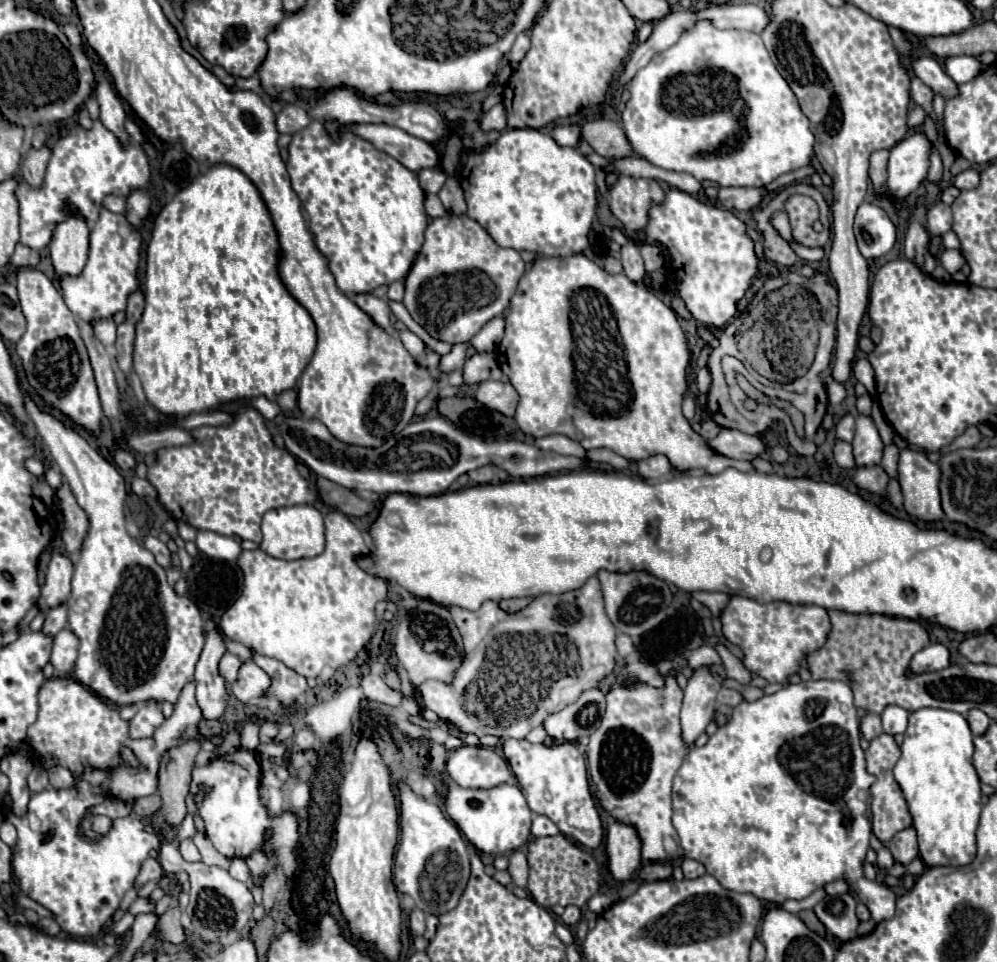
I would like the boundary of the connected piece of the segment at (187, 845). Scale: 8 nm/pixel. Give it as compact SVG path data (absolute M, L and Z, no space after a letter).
M184 839L184 841L180 843L180 853L182 853L182 857L184 857L186 861L200 861L200 859L202 859L202 855L200 855L198 847L192 843L192 839Z

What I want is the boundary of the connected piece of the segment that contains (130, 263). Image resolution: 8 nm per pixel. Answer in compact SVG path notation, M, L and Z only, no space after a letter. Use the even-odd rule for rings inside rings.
M108 209L100 211L100 219L90 231L88 263L80 277L60 277L62 295L70 311L88 323L100 319L112 319L118 311L126 311L128 297L138 291L138 265L140 265L142 235L128 223L124 215Z

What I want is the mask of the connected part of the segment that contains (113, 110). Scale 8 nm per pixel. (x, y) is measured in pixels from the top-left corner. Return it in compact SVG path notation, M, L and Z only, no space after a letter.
M100 79L94 87L94 95L100 103L100 119L102 123L112 131L116 133L122 141L128 141L128 133L124 131L124 119L126 119L126 113L124 113L124 107L120 103L120 99L116 97L112 85L106 81L106 79Z

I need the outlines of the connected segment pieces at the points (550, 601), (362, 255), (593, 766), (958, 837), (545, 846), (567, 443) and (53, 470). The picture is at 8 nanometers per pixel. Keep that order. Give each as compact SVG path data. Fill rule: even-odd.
M596 577L588 579L584 587L576 591L566 591L560 595L540 595L524 611L518 613L502 611L496 601L484 603L478 611L468 611L462 607L450 607L448 611L464 641L464 663L456 669L452 683L424 681L418 687L418 693L428 709L432 709L442 721L456 725L462 733L474 733L478 737L496 735L500 739L524 739L534 727L542 725L548 715L576 703L582 689L594 687L592 681L584 683L592 667L604 667L606 677L614 671L616 629L604 613L604 601Z
M312 121L306 129L294 133L288 153L292 189L308 213L314 243L318 251L328 259L328 269L334 275L338 289L348 295L368 293L380 285L404 279L424 245L424 231L428 225L424 211L424 191L418 183L418 175L396 163L396 159L384 155L382 151L376 151L372 143L360 139L352 131L340 133L340 137L334 141L326 133L322 121Z
M668 677L666 687L654 689L642 683L632 687L614 685L606 695L608 707L602 717L600 727L590 735L588 743L588 773L596 789L596 797L600 805L612 813L618 821L630 823L636 827L642 839L642 859L644 861L668 861L682 855L682 847L678 843L676 829L672 827L672 809L670 809L670 791L672 779L686 757L688 749L680 737L680 705L682 705L682 689L676 679Z
M918 709L910 713L908 729L904 733L902 755L894 767L894 779L898 781L908 809L914 821L914 829L918 833L920 857L926 865L968 865L976 855L976 827L980 819L980 781L972 765L972 733L968 721L956 713L946 709Z
M554 835L554 837L542 837L542 839L532 839L528 843L528 865L530 865L530 879L528 879L528 893L530 897L542 905L542 907L552 907L552 905L576 905L584 907L586 901L600 891L600 871L598 865L584 847L576 845L568 837Z
M548 435L542 439L536 439L536 447L546 451L556 451L558 455L574 455L574 457L586 457L584 447L580 447L576 441L568 439L566 435Z
M50 465L50 469L46 471L46 481L48 481L48 485L50 485L52 489L58 489L58 487L62 487L62 483L64 483L64 477L60 475L60 469L58 469L56 465Z

